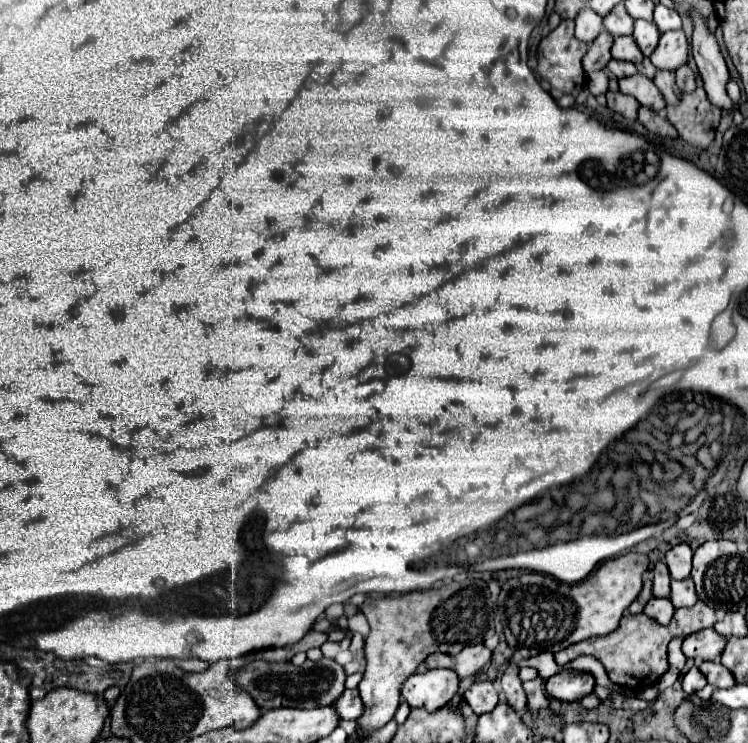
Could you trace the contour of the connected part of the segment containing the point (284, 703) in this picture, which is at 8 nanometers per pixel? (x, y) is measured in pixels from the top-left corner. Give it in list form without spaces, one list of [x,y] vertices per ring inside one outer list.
[[[306,659],[300,667],[286,663],[266,663],[266,661],[252,661],[250,665],[232,673],[236,685],[246,689],[258,707],[262,709],[278,709],[278,707],[300,707],[312,709],[320,705],[332,705],[344,691],[346,673],[342,665],[332,659],[310,661]]]

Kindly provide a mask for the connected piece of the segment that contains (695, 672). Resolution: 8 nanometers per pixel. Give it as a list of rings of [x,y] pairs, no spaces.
[[[692,667],[684,677],[682,677],[682,689],[692,695],[696,691],[700,691],[706,685],[706,677],[700,673],[698,667]]]

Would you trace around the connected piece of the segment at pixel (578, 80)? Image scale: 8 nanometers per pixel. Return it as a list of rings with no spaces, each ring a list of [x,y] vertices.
[[[566,19],[562,21],[550,35],[546,35],[540,45],[538,45],[538,73],[542,75],[542,79],[546,79],[550,83],[550,95],[554,99],[560,99],[564,93],[570,93],[570,95],[578,95],[580,89],[584,87],[586,83],[586,73],[582,69],[582,63],[580,59],[584,57],[588,45],[578,41],[574,37],[574,21],[572,19]]]

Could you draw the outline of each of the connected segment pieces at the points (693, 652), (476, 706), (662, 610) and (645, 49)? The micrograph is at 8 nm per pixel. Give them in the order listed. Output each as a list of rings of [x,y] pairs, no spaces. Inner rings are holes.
[[[704,629],[688,635],[682,643],[682,651],[690,659],[698,661],[718,661],[726,647],[726,637],[716,633],[716,629]]]
[[[476,681],[466,693],[464,693],[466,703],[472,707],[476,715],[488,713],[494,709],[494,705],[500,701],[498,691],[494,689],[492,681]]]
[[[652,597],[652,599],[648,601],[648,605],[644,607],[644,613],[646,613],[650,619],[658,621],[660,625],[668,625],[670,619],[672,619],[672,615],[674,615],[674,605],[670,603],[670,599]]]
[[[636,19],[634,21],[634,39],[640,47],[640,51],[648,57],[652,55],[652,51],[656,49],[658,45],[658,37],[660,37],[660,31],[658,27],[652,23],[652,21],[644,21],[644,19]]]

